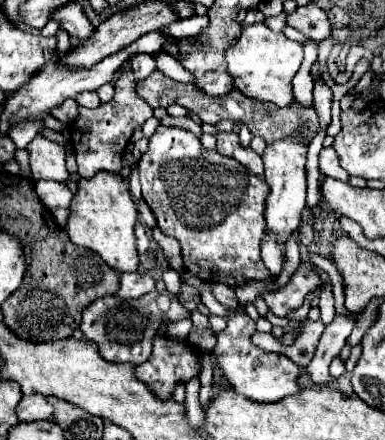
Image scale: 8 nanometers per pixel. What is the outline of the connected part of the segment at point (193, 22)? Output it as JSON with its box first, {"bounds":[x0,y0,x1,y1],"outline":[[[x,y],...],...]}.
{"bounds":[159,16,207,38],"outline":[[[191,16],[191,18],[185,18],[185,20],[175,22],[173,26],[165,26],[159,32],[165,34],[165,36],[171,36],[171,38],[193,36],[195,32],[201,32],[201,28],[205,28],[205,24],[207,24],[207,18],[205,16]]]}

